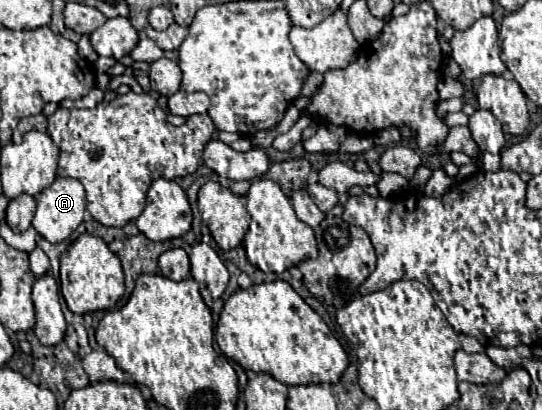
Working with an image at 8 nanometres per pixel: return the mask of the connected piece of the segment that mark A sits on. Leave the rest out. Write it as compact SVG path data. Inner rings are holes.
M55 178L55 182L35 196L37 212L33 228L49 242L63 242L85 216L85 190L73 178Z

